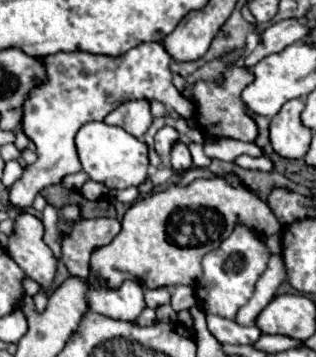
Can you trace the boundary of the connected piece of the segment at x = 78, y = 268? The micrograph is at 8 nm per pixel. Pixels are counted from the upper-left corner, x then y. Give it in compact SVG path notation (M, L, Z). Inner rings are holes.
M82 219L62 237L62 261L70 275L86 277L90 253L98 245L108 245L120 233L118 219Z

